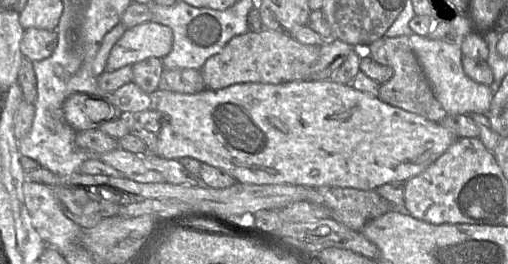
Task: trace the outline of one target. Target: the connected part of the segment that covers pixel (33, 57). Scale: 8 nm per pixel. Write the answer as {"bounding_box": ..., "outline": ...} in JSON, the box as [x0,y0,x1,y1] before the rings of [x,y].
{"bounding_box":[20,28,58,62],"outline":[[[37,28],[25,29],[20,50],[23,57],[32,62],[49,58],[58,45],[58,35],[55,30]]]}

